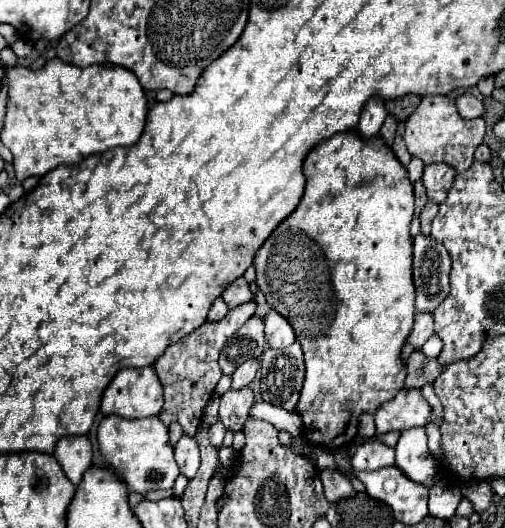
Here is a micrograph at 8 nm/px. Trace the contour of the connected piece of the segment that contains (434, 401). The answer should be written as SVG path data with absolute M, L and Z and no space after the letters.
M434 382L424 384L420 390L422 390L422 396L428 400L428 404L434 408L434 412L436 412L436 422L440 424L440 422L442 422L442 406L440 406L436 394L434 394Z

